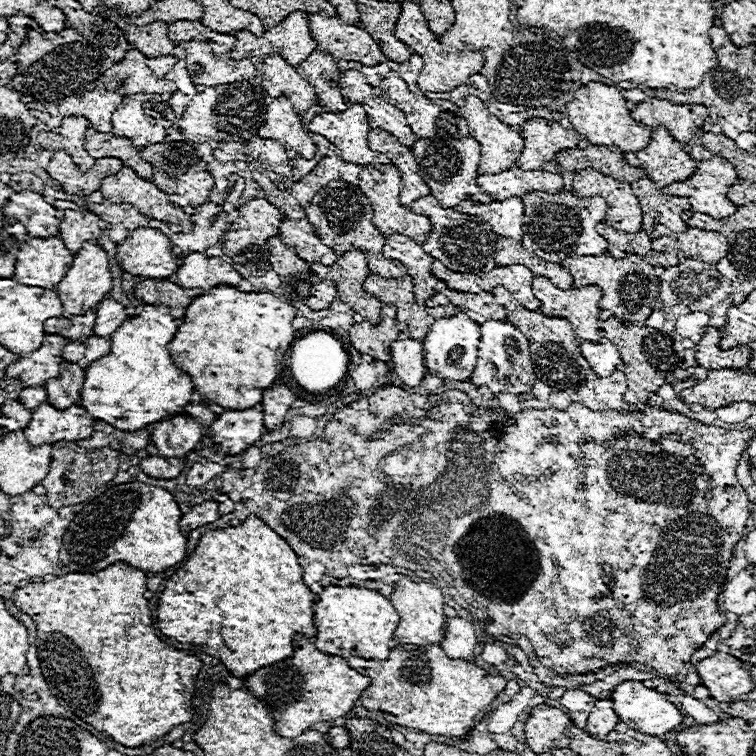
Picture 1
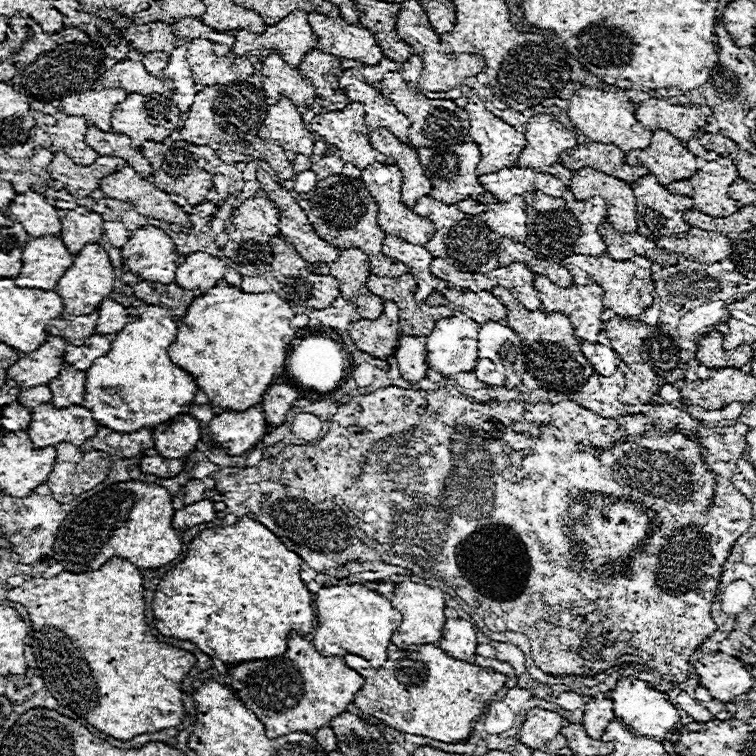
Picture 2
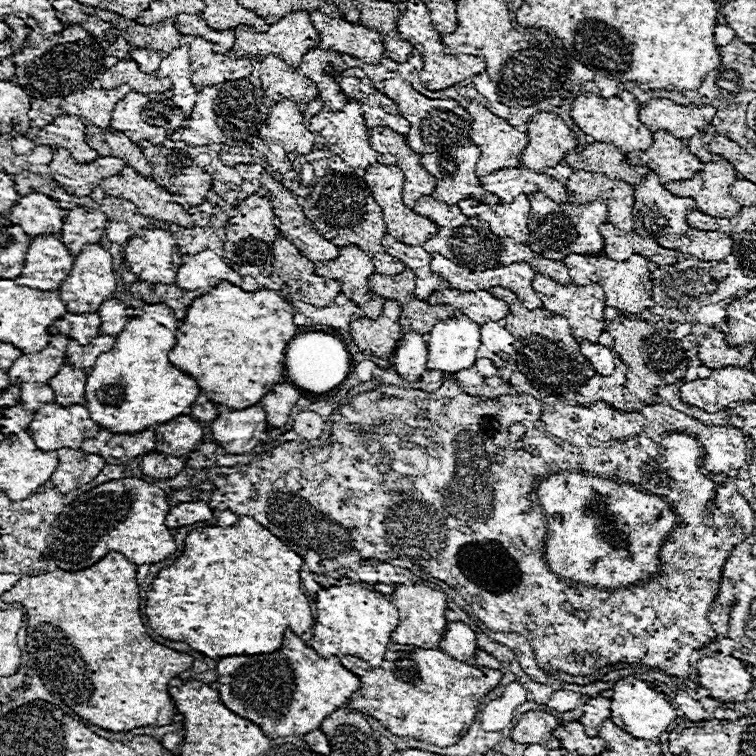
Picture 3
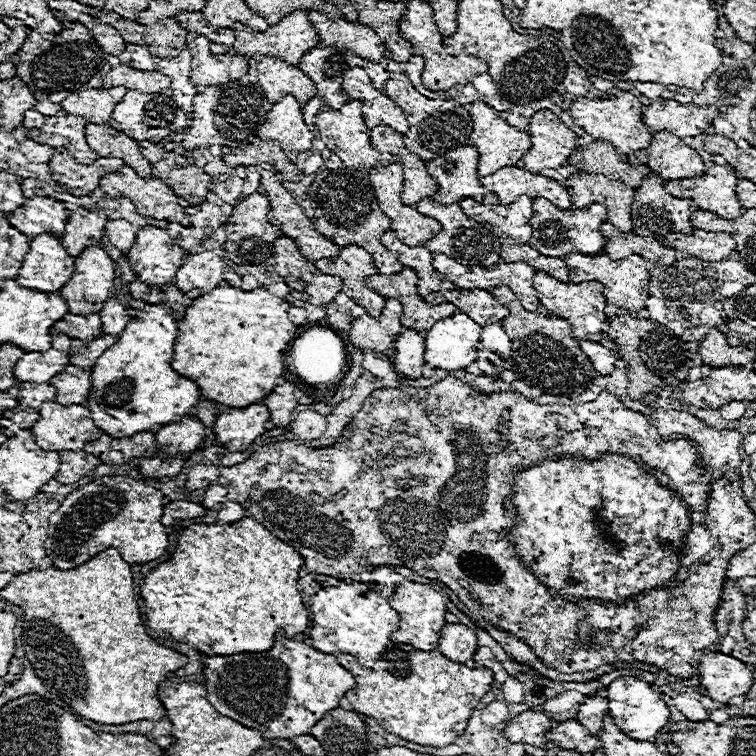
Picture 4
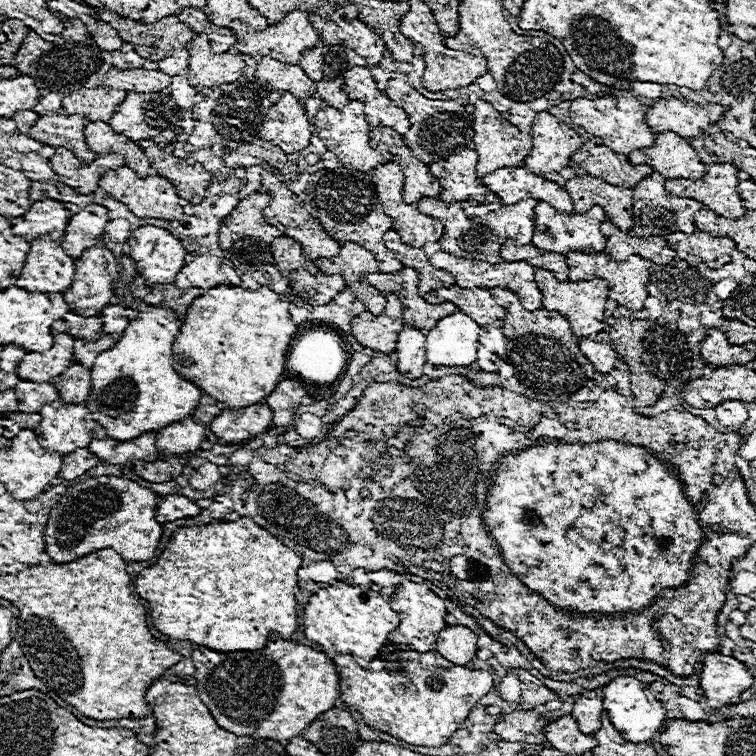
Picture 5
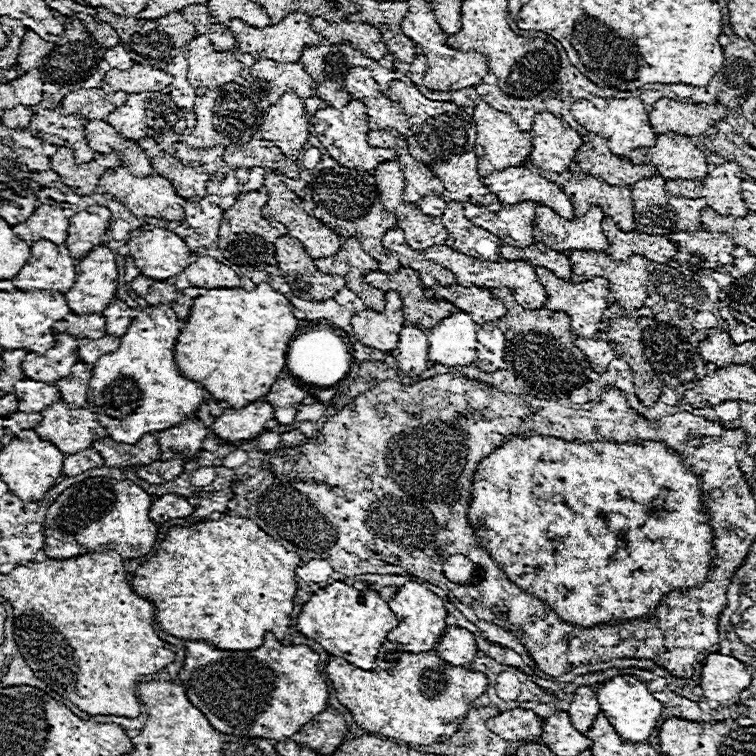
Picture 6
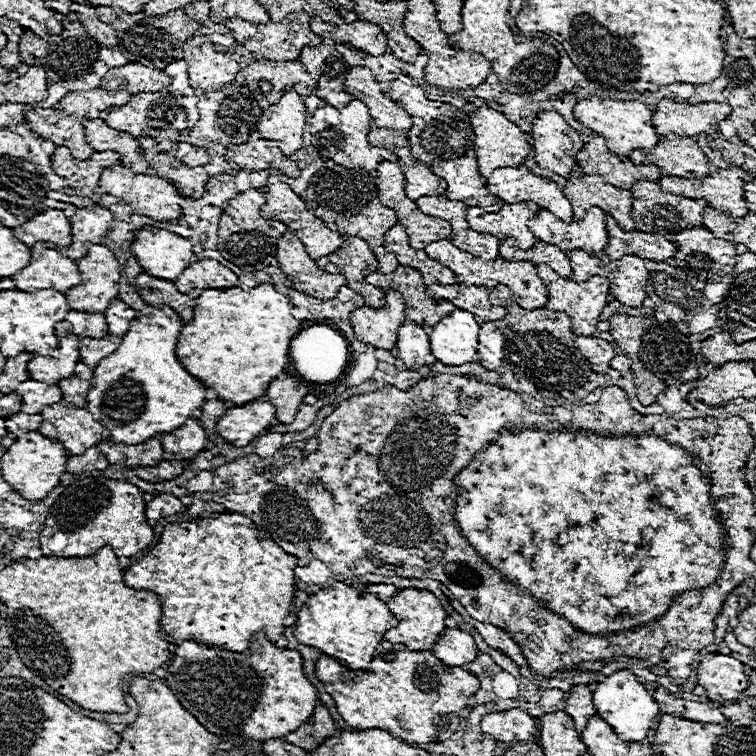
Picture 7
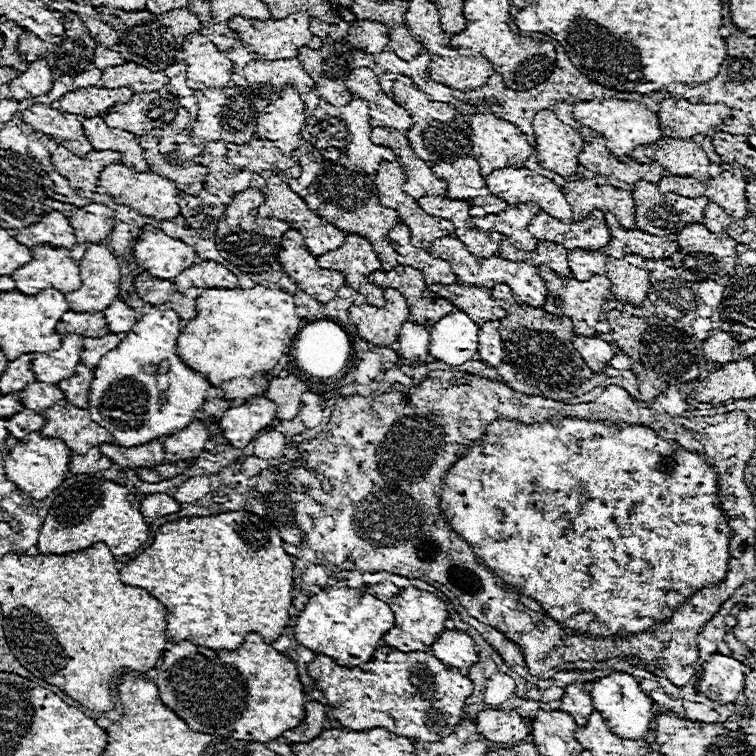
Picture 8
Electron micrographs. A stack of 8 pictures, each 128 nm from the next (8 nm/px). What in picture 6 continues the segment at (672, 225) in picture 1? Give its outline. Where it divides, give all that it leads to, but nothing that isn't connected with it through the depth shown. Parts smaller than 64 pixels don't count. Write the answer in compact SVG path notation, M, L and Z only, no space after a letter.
M660 174L636 182L632 190L632 202L634 202L634 230L638 232L662 232L662 236L668 236L672 232L680 230L700 230L700 210L706 208L706 200L700 198L682 198L682 196L672 196L664 190L664 178Z

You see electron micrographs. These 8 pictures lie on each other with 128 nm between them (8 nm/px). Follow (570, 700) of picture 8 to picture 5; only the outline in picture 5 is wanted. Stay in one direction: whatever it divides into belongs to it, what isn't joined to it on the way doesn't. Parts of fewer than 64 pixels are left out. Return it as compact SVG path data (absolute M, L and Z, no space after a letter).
M584 690L580 698L574 702L572 710L574 720L578 720L578 728L586 734L594 734L600 730L600 716L602 716L602 696L594 690Z

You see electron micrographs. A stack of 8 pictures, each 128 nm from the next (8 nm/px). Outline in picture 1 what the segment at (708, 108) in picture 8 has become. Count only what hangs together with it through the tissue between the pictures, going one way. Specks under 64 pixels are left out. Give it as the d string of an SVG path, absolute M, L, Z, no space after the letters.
M646 98L636 104L632 110L632 118L648 128L664 126L674 140L686 144L700 130L700 126L708 118L708 110L702 104L674 104L670 100Z

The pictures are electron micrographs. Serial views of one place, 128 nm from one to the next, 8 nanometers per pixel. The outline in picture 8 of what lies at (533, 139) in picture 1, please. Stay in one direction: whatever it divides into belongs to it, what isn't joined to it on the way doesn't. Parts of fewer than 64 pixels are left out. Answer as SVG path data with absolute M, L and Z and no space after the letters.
M540 110L534 116L534 136L538 164L564 178L578 172L578 152L584 140L578 130L560 122L552 110Z

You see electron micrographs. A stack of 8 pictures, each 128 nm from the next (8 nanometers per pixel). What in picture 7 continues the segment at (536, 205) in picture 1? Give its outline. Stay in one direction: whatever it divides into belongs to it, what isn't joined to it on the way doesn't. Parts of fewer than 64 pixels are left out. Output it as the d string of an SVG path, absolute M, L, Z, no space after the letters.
M542 208L528 222L528 228L538 240L554 244L562 250L586 248L586 252L600 252L608 242L604 216L606 214L600 208L590 208L582 220L566 224L558 220L550 210Z

